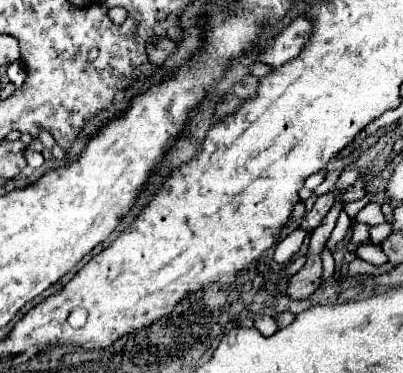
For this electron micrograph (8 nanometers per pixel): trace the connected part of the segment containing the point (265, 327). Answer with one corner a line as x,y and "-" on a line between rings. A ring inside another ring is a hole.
257,315
257,317
255,317
255,327
257,327
263,335
267,335
267,337
277,331
275,321
273,321
271,317
267,317
267,315

